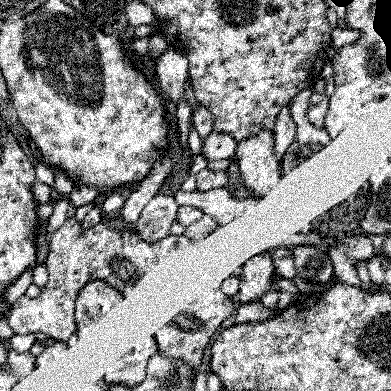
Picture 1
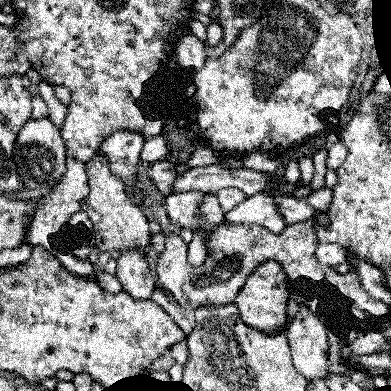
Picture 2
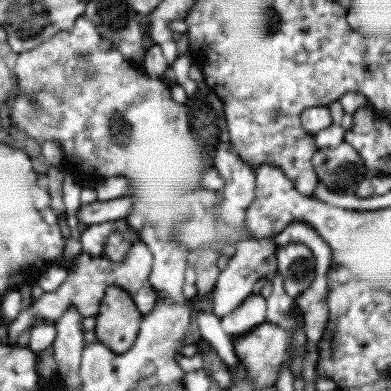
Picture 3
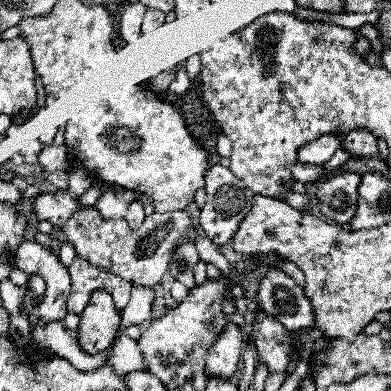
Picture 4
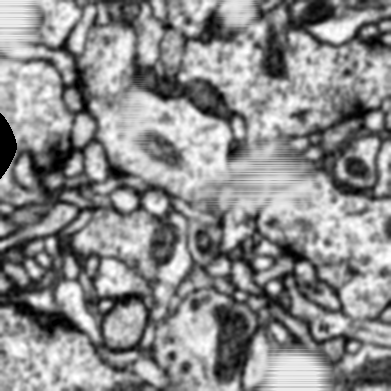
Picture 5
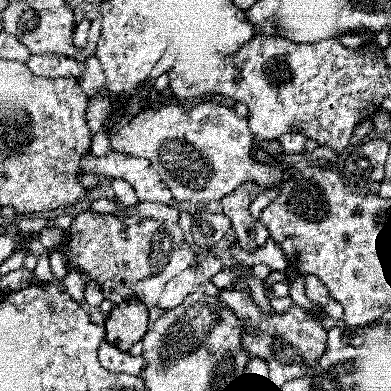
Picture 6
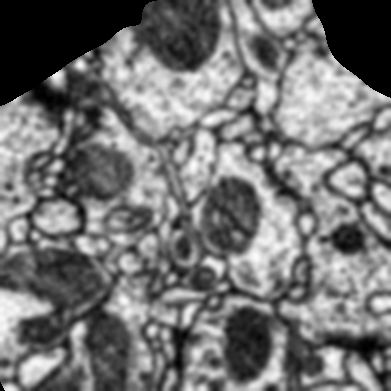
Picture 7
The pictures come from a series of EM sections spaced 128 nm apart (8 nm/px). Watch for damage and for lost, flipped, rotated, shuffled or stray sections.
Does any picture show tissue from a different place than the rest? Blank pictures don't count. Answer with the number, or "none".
none

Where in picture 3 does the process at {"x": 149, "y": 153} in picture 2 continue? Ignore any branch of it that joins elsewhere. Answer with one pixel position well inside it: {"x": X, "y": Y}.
{"x": 212, "y": 181}

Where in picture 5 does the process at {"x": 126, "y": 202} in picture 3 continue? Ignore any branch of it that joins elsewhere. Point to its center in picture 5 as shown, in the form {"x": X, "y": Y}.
{"x": 62, "y": 214}

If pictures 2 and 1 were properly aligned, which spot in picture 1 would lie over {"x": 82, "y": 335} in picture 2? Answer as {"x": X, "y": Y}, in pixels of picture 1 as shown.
{"x": 308, "y": 366}

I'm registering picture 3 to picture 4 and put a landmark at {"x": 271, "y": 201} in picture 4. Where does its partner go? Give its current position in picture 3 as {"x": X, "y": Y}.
{"x": 285, "y": 182}

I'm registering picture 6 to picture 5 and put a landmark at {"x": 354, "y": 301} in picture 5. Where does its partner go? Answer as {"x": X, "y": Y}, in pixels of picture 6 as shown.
{"x": 354, "y": 301}

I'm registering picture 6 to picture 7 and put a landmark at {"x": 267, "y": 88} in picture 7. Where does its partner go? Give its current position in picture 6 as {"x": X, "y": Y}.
{"x": 105, "y": 76}

